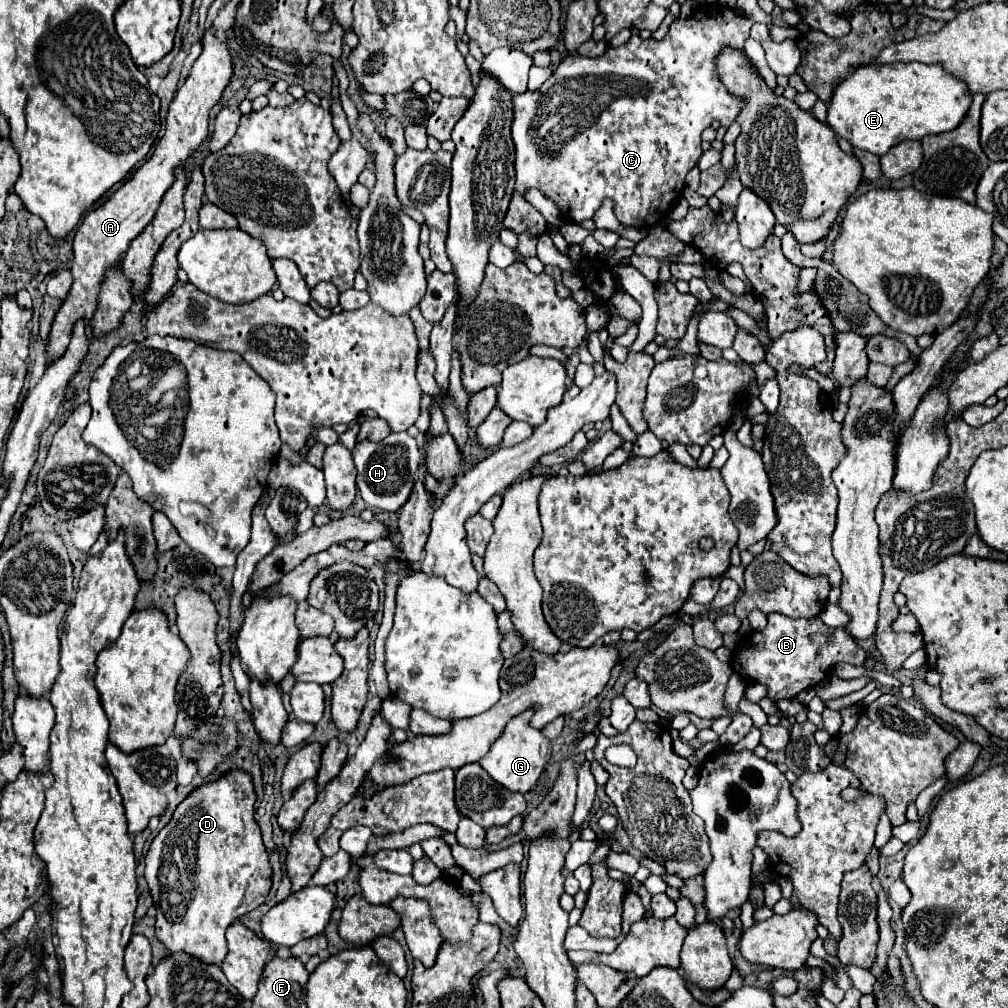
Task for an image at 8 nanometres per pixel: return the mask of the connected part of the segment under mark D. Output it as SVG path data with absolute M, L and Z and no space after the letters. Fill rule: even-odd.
M233 770L217 782L209 782L189 794L173 812L171 822L153 838L145 856L145 880L157 908L155 934L169 954L185 952L203 964L221 966L227 956L227 926L263 904L269 894L273 870L261 842L261 830L253 818L253 804L255 790L251 776L243 770Z

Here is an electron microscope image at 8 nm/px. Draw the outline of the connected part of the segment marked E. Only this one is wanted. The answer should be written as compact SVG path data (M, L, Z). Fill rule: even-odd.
M887 64L887 66L861 66L853 76L837 86L827 108L827 124L833 132L845 138L853 148L867 150L883 156L891 146L903 140L921 140L927 134L943 134L961 124L971 106L971 94L963 80L949 74L941 64Z

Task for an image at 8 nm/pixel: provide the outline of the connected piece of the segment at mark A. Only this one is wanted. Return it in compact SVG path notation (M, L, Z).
M207 30L203 36L203 52L195 60L189 78L177 90L171 102L165 134L161 142L157 144L153 156L145 164L141 164L135 170L135 174L119 190L115 190L101 206L87 212L87 216L83 218L75 234L75 240L73 240L75 260L71 266L73 286L51 324L49 342L47 342L47 362L53 362L59 356L63 356L71 340L73 324L77 320L85 320L85 334L87 334L87 340L91 340L93 334L91 334L89 320L95 312L97 292L99 292L103 274L125 256L131 240L137 238L137 234L141 234L141 230L153 220L157 212L157 204L161 204L163 192L169 188L169 184L173 184L173 170L177 166L183 166L191 158L191 152L207 138L209 112L219 102L225 86L231 80L231 74L233 74L233 56L227 44L219 44L215 36L211 34L211 30Z

